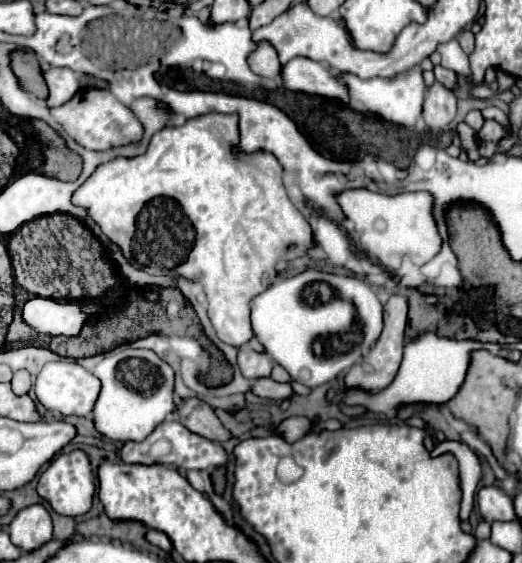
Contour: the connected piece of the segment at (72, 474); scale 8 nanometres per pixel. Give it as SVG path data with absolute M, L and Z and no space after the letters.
M82 449L60 453L38 481L38 495L44 501L48 501L56 513L66 515L66 517L78 517L78 515L88 513L92 507L94 493L96 493L96 485L94 485L92 461Z

